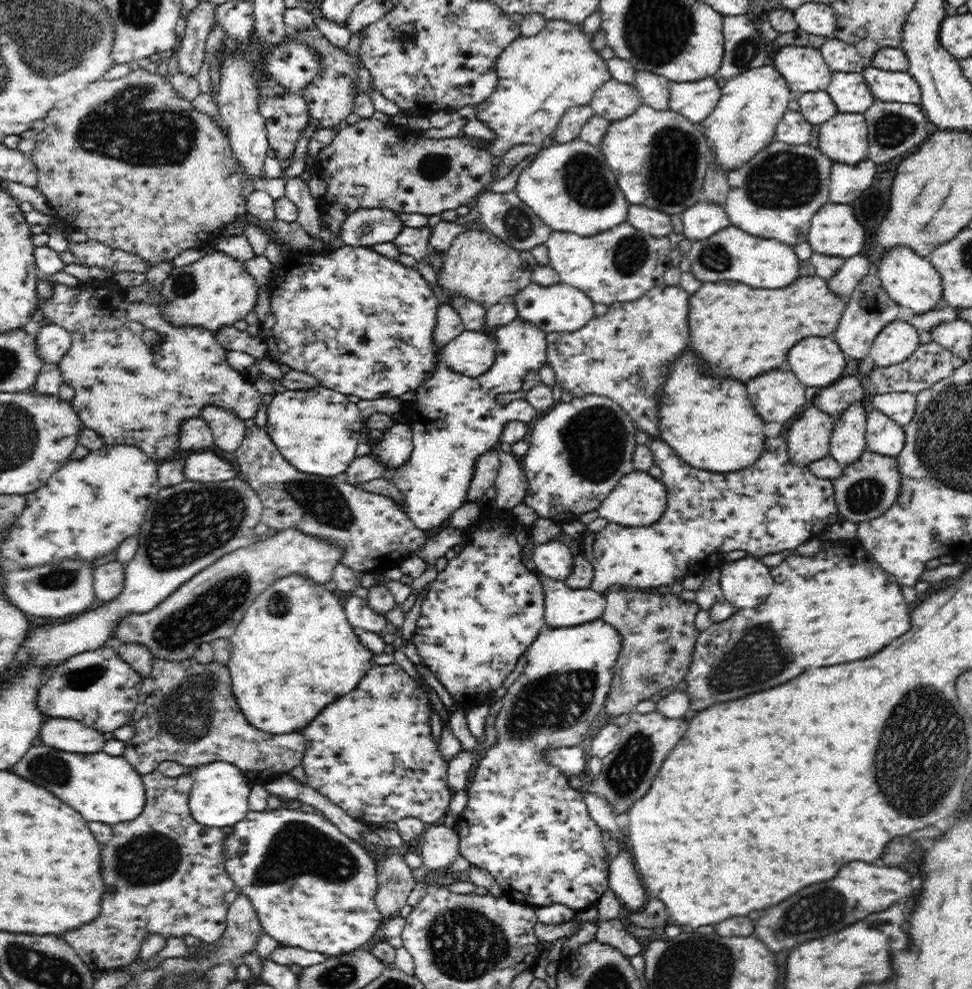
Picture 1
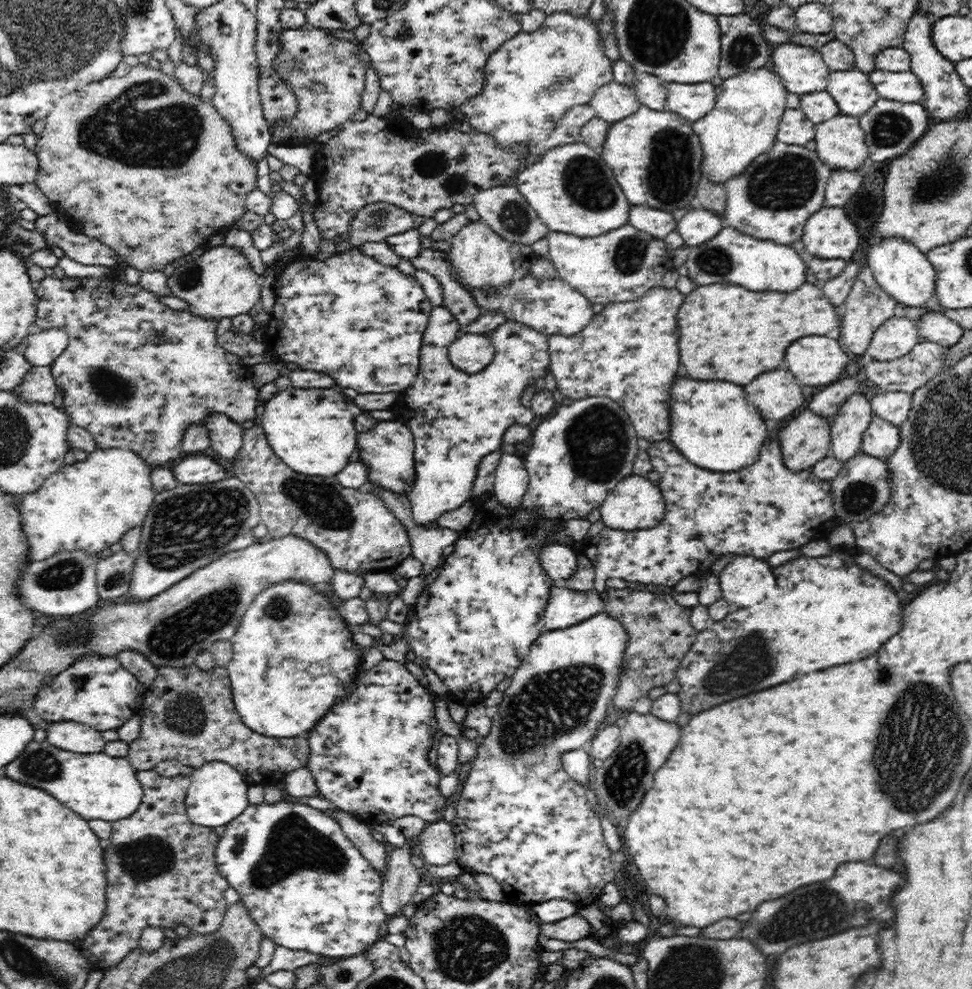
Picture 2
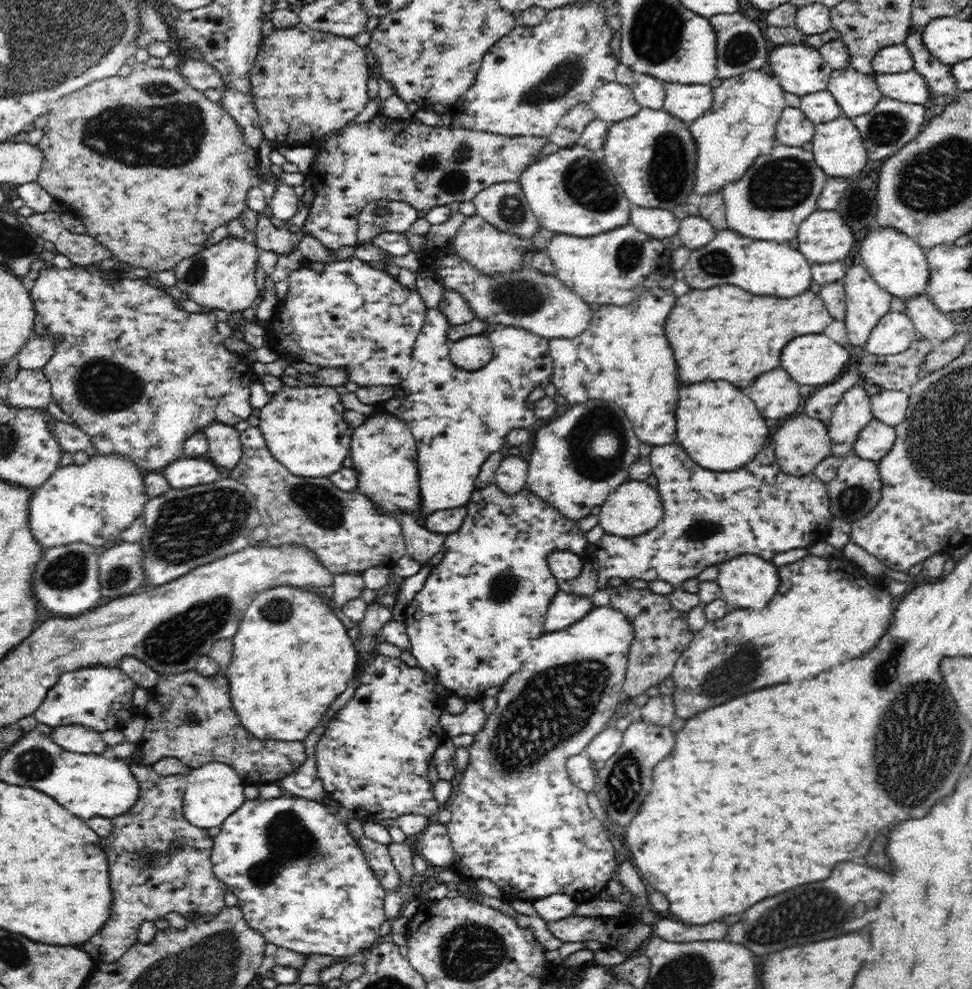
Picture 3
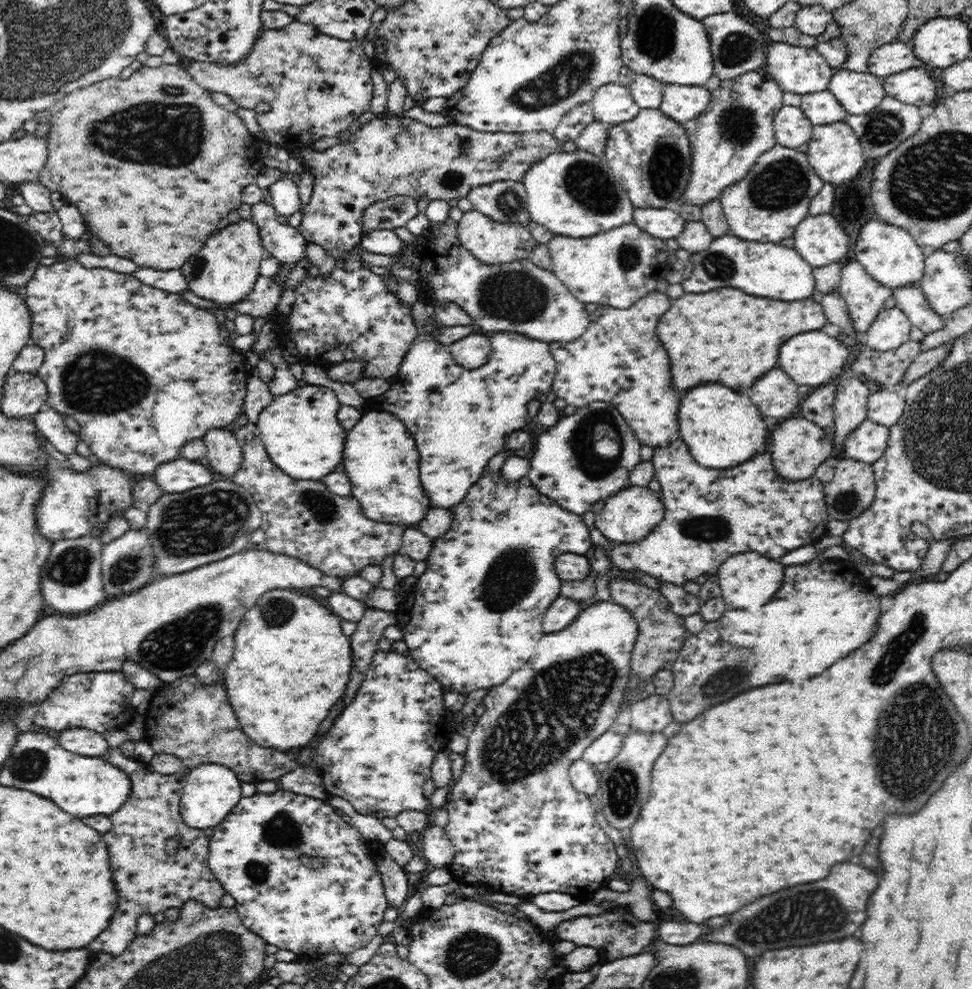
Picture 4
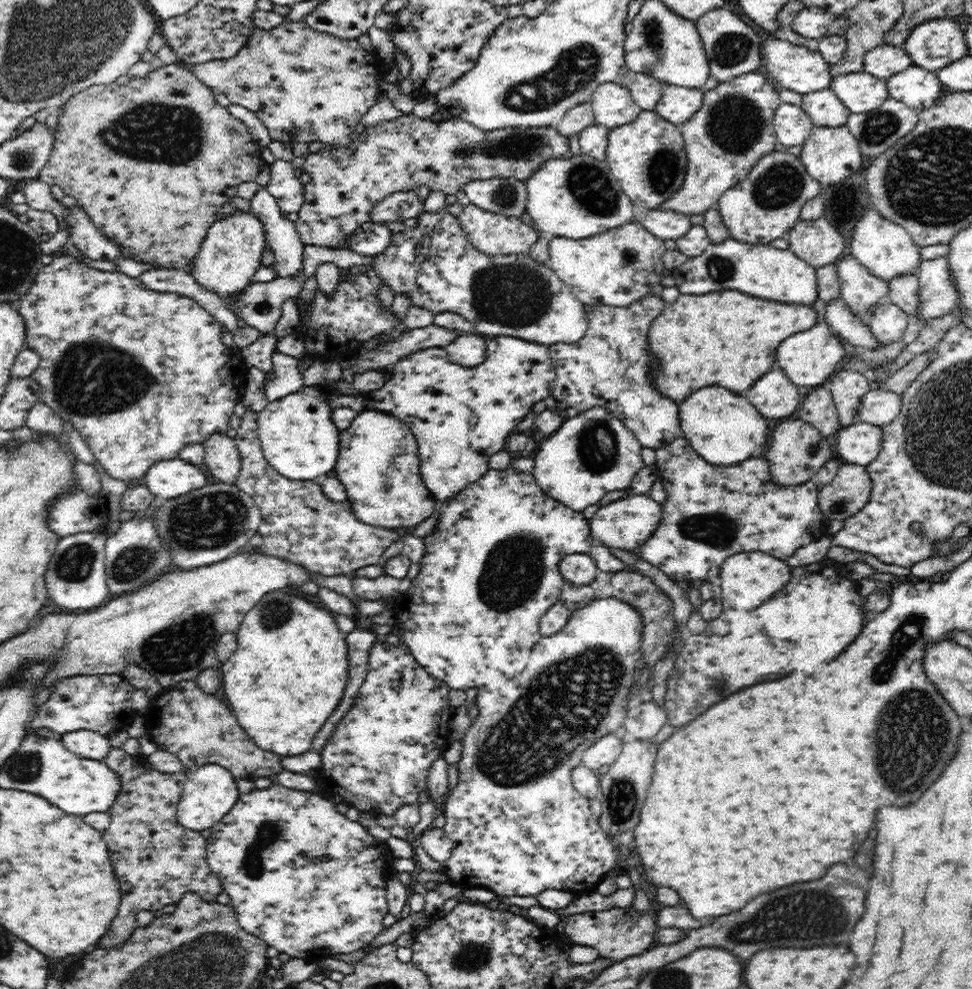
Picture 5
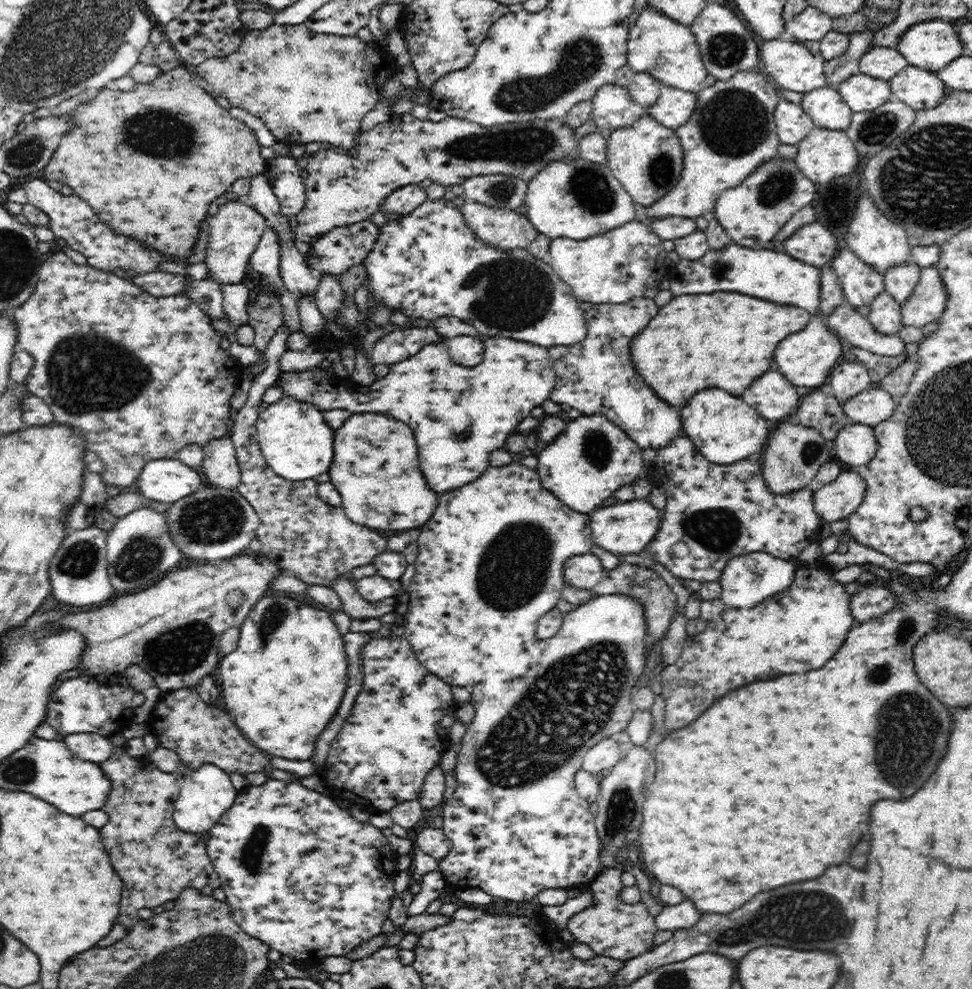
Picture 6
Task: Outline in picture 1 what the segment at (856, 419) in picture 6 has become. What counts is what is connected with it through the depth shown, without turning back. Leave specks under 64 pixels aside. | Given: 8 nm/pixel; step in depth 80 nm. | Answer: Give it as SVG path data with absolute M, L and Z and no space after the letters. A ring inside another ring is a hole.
M910 392L877 394L872 397L872 406L887 414L898 425L905 427L910 425L916 416L915 412L918 410L917 395L910 394Z

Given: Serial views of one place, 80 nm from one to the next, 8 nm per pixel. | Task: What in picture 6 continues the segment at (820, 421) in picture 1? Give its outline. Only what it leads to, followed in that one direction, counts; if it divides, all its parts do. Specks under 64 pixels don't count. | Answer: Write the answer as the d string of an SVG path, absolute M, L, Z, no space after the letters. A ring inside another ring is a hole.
M784 422L771 433L770 446L764 450L765 483L774 494L794 492L804 486L814 486L814 478L819 468L826 462L834 460L830 457L832 442L824 438L818 430L802 424Z

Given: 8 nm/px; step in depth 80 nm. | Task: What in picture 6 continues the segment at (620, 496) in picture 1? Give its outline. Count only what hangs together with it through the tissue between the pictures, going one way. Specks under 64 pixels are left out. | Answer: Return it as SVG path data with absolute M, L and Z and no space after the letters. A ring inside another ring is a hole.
M635 497L629 501L620 501L589 514L593 541L612 554L642 554L650 543L660 524L661 510L642 498Z

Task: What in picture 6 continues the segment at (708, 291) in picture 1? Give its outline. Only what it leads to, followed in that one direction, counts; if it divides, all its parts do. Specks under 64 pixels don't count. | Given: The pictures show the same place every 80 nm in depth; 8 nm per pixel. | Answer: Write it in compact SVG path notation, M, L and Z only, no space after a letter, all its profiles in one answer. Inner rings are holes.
M738 292L675 296L668 304L659 307L658 314L650 320L648 326L634 337L631 344L633 363L645 383L672 406L686 404L698 390L704 388L722 388L734 396L742 396L742 392L754 382L752 378L758 378L770 370L776 344L788 334L806 328L811 318L812 314L803 308L780 306Z

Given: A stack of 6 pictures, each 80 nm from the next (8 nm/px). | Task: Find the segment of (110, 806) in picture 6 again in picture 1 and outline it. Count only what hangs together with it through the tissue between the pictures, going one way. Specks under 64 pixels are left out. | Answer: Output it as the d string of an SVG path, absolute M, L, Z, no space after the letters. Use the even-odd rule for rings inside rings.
M156 769L142 775L142 778L147 799L141 816L112 825L108 846L102 848L102 878L106 892L100 902L102 910L98 918L60 936L93 972L128 967L138 957L142 943L151 934L159 934L165 940L195 936L211 945L225 933L227 927L230 904L224 902L224 898L231 890L236 891L235 882L225 867L228 834L222 828L204 826L194 820L189 807L193 785L189 774L172 778Z

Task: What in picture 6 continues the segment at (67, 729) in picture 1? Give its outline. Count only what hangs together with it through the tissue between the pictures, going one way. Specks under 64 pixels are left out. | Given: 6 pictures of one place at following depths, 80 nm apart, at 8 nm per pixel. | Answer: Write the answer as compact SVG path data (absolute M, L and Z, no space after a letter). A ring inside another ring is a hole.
M78 732L64 735L66 746L82 760L101 764L112 756L113 749L109 737L105 737L94 732Z

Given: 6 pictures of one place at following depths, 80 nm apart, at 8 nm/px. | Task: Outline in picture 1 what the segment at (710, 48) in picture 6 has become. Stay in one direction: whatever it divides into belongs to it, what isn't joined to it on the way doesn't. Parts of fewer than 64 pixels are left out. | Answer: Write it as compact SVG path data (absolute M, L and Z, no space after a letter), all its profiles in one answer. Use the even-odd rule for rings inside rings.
M746 15L724 17L725 51L716 76L730 80L744 71L764 66L770 50L767 39L762 38L756 24Z

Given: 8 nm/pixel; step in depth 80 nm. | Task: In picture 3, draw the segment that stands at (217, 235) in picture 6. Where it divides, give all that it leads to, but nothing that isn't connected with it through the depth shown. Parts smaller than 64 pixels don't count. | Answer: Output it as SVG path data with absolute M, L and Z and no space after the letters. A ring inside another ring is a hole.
M252 236L248 240L226 238L176 264L172 269L176 276L175 286L192 302L208 308L209 312L215 309L228 314L243 312L246 308L257 306L260 288L257 284L259 269L256 262L259 254L260 250Z

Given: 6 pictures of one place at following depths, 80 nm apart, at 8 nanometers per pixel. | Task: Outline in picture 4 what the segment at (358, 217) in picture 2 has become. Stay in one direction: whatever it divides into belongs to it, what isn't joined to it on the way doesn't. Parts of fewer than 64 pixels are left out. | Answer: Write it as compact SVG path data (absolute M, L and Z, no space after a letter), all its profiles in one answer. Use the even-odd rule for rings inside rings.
M405 196L379 201L366 208L362 218L361 232L373 230L394 231L406 227L411 218L418 216L417 202Z

